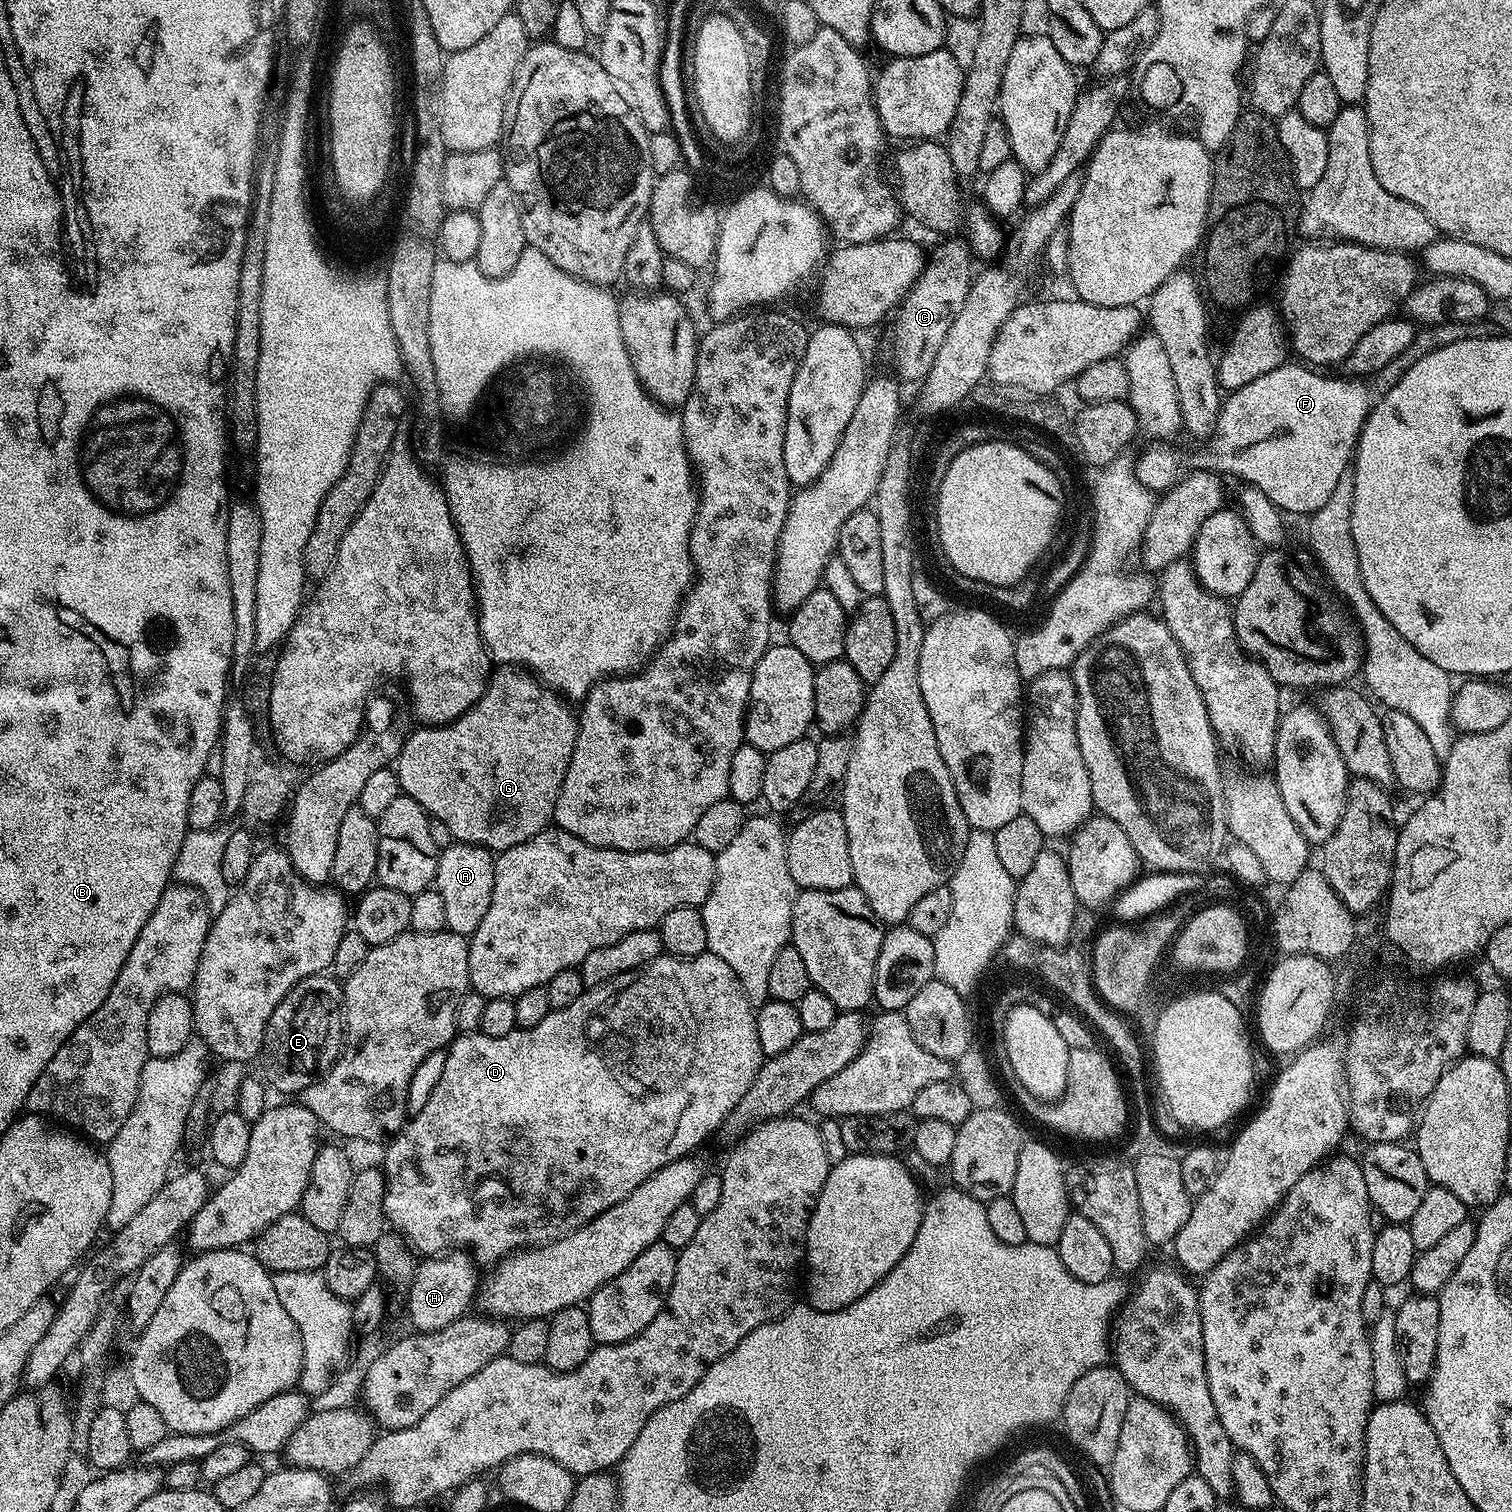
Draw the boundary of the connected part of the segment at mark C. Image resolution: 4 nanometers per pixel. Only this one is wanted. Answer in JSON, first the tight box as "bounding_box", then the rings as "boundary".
{"bounding_box":[892,238,974,381],"boundary":[[[956,238],[945,239],[948,240],[945,244],[938,245],[933,252],[930,252],[924,271],[916,280],[915,286],[908,291],[907,296],[898,305],[900,317],[892,324],[892,368],[904,380],[923,381],[930,366],[934,366],[934,358],[938,358],[938,346],[942,346],[942,338],[946,338],[946,330],[950,330],[950,322],[954,322],[958,310],[962,310],[968,287],[973,282],[974,272],[968,269],[970,249],[967,243],[960,241],[959,244],[958,241],[952,239]]]}

